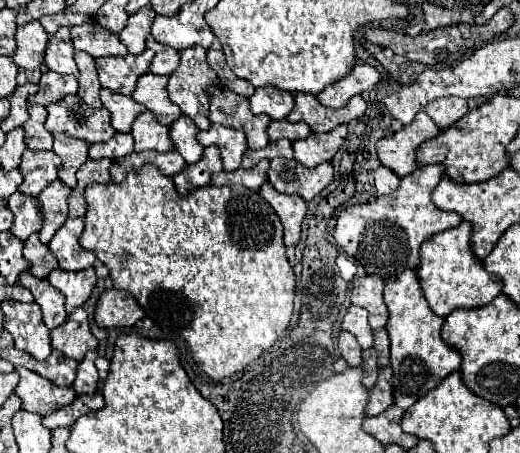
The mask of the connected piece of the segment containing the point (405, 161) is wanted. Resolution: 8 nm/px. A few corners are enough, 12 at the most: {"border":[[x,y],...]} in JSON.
{"border":[[425,114],[377,140],[397,176],[415,172],[415,150],[439,128]]}

